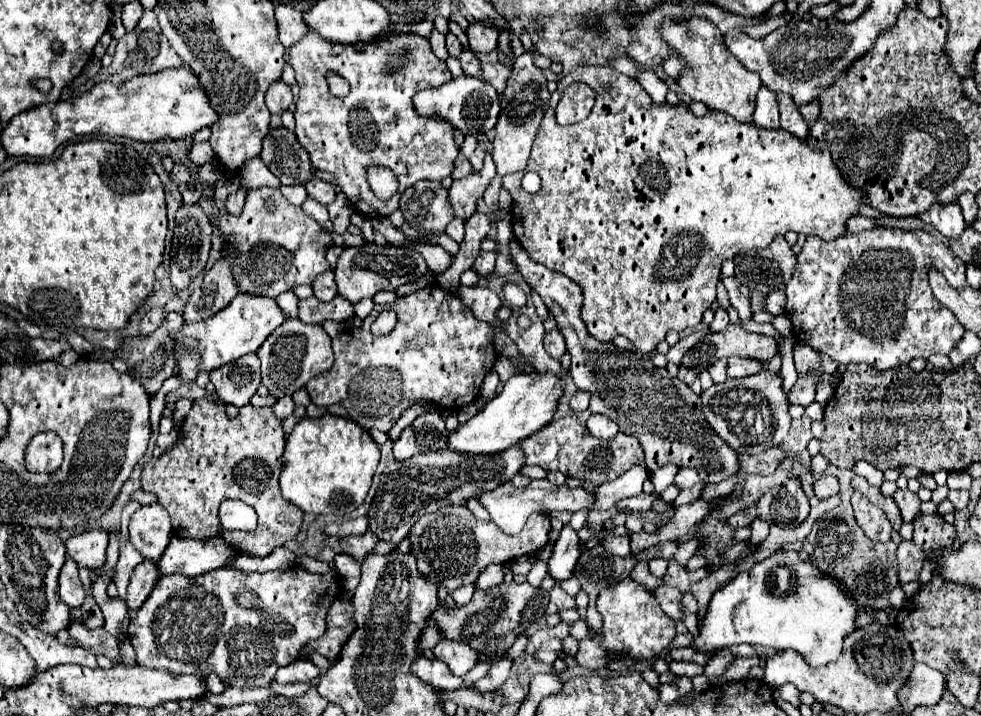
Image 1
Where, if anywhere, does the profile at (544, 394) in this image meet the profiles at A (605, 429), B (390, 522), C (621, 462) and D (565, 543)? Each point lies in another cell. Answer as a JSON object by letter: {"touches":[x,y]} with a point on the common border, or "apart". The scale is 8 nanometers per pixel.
{"A":"apart","B":{"touches":[481,454]},"C":{"touches":[535,432]},"D":"apart"}

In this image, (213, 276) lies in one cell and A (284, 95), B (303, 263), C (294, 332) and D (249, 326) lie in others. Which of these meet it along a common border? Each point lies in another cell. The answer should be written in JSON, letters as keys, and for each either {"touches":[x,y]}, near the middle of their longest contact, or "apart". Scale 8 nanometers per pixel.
{"A":"apart","B":{"touches":[231,267]},"C":"apart","D":{"touches":[215,312]}}

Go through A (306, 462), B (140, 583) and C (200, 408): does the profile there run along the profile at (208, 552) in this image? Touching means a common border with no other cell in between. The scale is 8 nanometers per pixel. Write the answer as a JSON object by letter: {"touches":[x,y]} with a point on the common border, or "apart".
{"A":"apart","B":{"touches":[158,568]},"C":{"touches":[207,539]}}

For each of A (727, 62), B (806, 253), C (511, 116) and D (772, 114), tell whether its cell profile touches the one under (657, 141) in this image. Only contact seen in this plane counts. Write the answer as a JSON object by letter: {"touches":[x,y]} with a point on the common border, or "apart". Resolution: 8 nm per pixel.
{"A":{"touches":[731,116]},"B":{"touches":[824,238]},"C":{"touches":[536,132]},"D":{"touches":[762,127]}}

